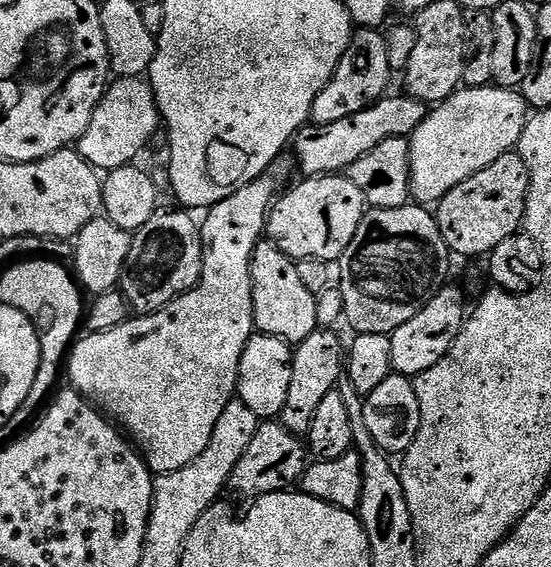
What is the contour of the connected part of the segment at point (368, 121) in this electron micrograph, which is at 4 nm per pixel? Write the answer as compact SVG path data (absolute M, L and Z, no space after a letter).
M386 96L374 106L367 107L363 112L355 112L355 116L347 116L347 120L335 120L335 124L314 126L307 124L295 139L295 162L300 173L305 176L337 176L348 171L359 156L367 156L371 148L379 148L383 140L392 138L409 138L425 120L426 103L418 98L402 96L392 98Z

